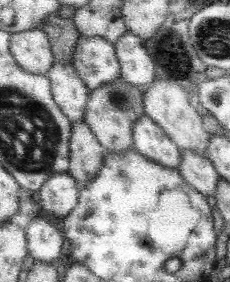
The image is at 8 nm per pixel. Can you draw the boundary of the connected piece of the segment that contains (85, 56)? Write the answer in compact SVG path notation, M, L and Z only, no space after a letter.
M82 37L72 63L91 91L121 77L121 65L115 45L103 37Z

